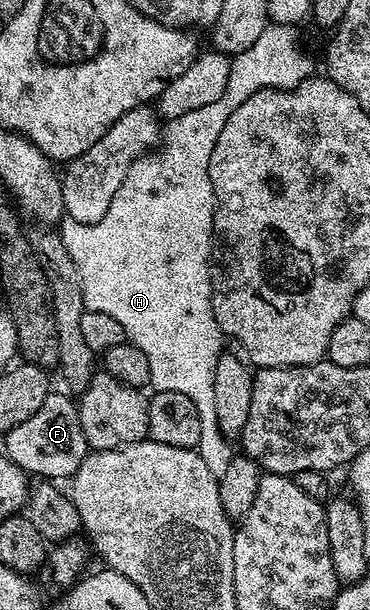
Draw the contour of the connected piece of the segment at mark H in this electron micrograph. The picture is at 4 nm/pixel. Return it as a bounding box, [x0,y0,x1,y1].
[57,23,312,478]

